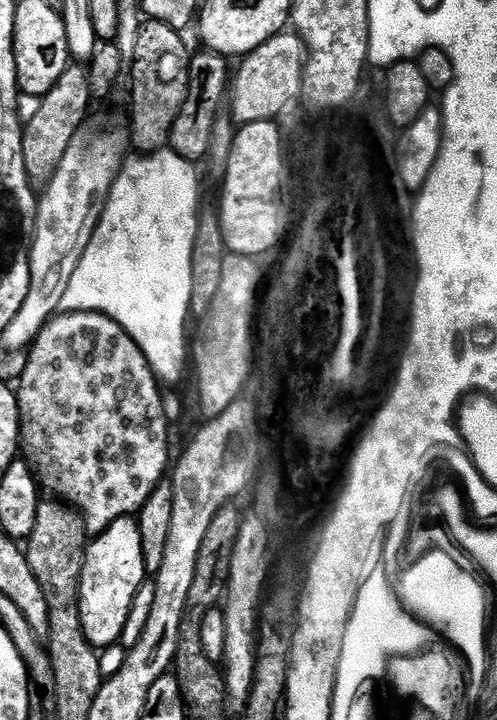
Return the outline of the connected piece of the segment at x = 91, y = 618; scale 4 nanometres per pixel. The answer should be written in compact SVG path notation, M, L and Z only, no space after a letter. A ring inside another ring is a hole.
M124 516L115 520L109 528L104 529L95 537L96 540L87 545L84 554L84 564L80 567L80 584L78 587L78 609L80 629L84 632L85 639L97 650L111 648L117 643L126 626L126 618L136 600L137 592L141 591L144 580L146 561L141 546L140 526L132 516Z

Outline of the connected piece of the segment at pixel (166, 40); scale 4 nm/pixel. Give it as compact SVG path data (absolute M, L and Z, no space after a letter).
M148 20L146 26L152 31L148 36L152 44L141 46L145 64L138 65L132 72L132 92L136 95L136 105L132 108L132 124L130 120L131 147L144 154L163 149L169 143L172 124L176 121L188 88L188 77L184 73L186 55L176 45L177 37L172 29L157 20Z

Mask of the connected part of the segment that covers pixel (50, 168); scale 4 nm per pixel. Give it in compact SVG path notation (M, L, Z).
M70 66L54 82L54 86L42 97L38 114L24 124L22 138L22 158L26 161L26 174L33 189L42 190L47 187L58 170L58 162L62 162L62 154L66 154L66 146L70 146L70 138L82 127L89 115L88 74L83 67Z

